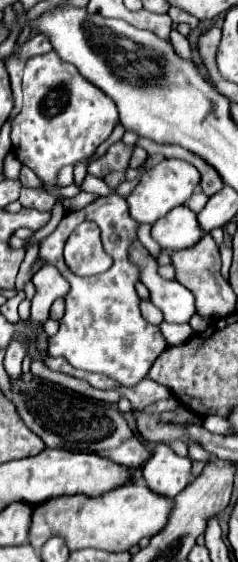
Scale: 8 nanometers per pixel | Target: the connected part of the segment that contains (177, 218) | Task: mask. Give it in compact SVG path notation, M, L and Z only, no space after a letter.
M176 206L156 224L152 224L152 238L160 244L160 248L182 250L186 246L194 246L202 234L204 232L196 222L196 214L186 206Z

